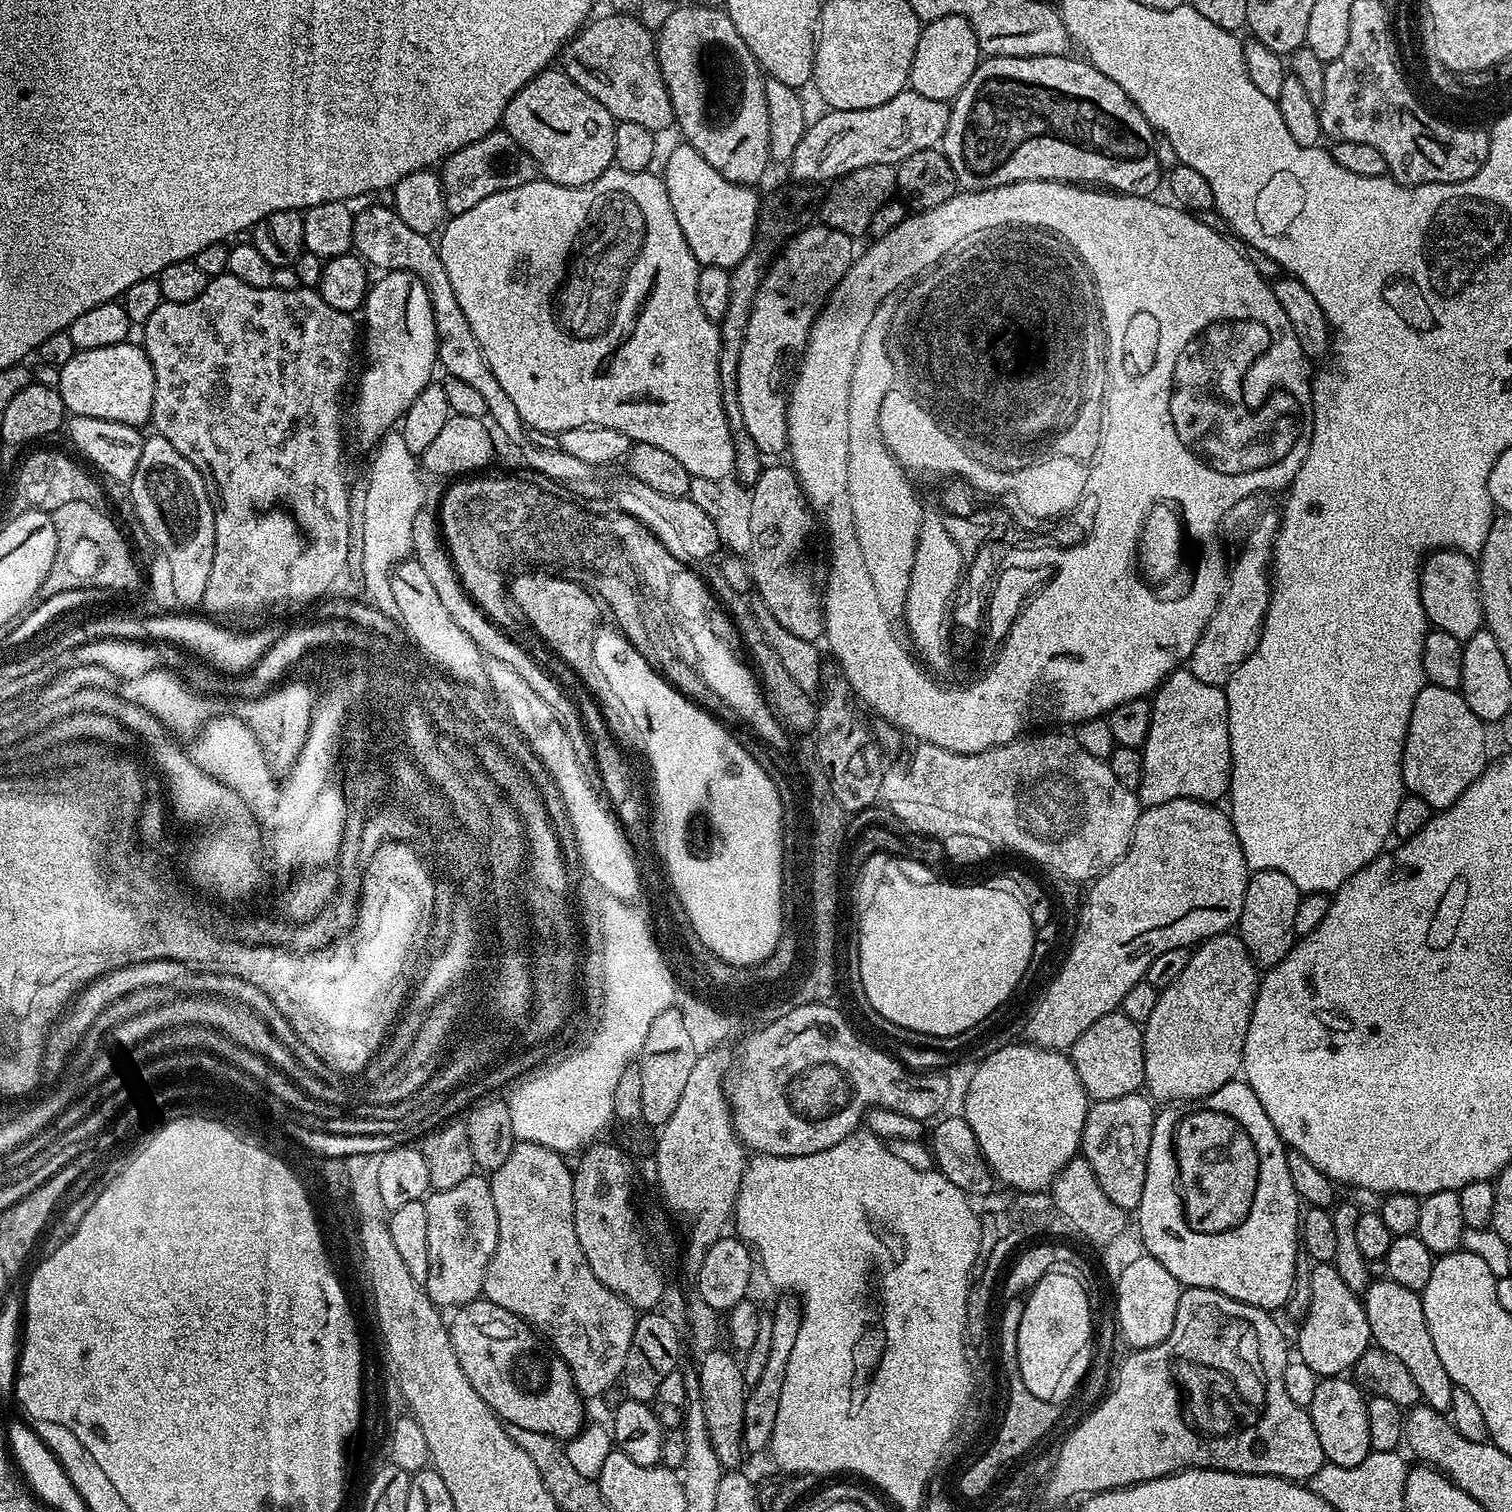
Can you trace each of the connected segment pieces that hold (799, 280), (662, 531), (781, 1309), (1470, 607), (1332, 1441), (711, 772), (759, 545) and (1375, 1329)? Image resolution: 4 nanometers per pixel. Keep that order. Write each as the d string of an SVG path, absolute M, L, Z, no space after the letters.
M823 222L817 224L817 228L801 227L781 248L779 256L772 262L772 267L765 271L764 281L750 310L746 338L738 346L740 361L736 364L736 404L740 407L740 420L744 423L744 432L752 439L753 446L768 456L776 456L787 449L790 373L808 347L808 338L812 335L816 318L824 305L829 303L831 296L828 295L831 292L833 295L839 289L840 281L854 263L853 237L829 228Z
M632 480L617 494L615 507L648 527L662 542L662 546L666 546L666 550L670 550L670 554L679 560L708 560L722 548L719 530L715 528L710 515L683 496L663 496L658 494L658 490L650 490L650 486Z
M799 1299L780 1300L770 1309L770 1358L766 1358L766 1370L762 1370L756 1384L747 1389L744 1398L744 1435L745 1453L760 1452L769 1447L774 1434L774 1422L778 1418L778 1402L782 1398L782 1382L786 1382L786 1362L790 1362L790 1350L794 1350L794 1341L798 1338L798 1330L804 1317L802 1304Z
M1454 548L1429 552L1420 566L1420 601L1435 631L1454 634L1454 638L1462 642L1469 640L1475 632L1481 631L1484 622L1477 561L1469 553L1457 552Z
M1324 1378L1317 1383L1314 1390L1314 1402L1310 1402L1308 1413L1318 1430L1318 1442L1322 1442L1325 1461L1338 1466L1358 1466L1372 1451L1370 1430L1366 1423L1365 1393L1351 1379Z
M626 639L616 640L616 660L600 660L600 664L616 664L616 668L603 668L607 673L611 684L616 684L616 692L624 696L624 704L632 708L632 716L636 716L636 724L644 728L644 740L648 740L648 752L652 756L652 764L656 768L656 780L660 780L660 800L664 800L664 812L668 812L668 864L672 864L672 876L675 876L675 884L679 889L681 903L686 903L687 912L692 920L698 938L702 943L719 959L738 967L750 967L763 963L770 959L772 955L768 949L775 944L776 933L779 928L779 885L780 885L780 847L779 847L779 828L780 828L780 805L777 803L776 792L773 791L772 784L768 779L773 775L769 769L764 769L734 737L731 736L729 729L714 716L709 716L703 708L697 704L692 704L690 700L683 696L676 688L672 687L664 677L660 676L650 666L640 660L638 650L630 646Z
M791 467L784 468L768 468L756 480L756 485L751 485L750 493L752 501L750 502L750 531L753 535L753 546L750 553L750 571L751 583L754 585L754 592L757 592L759 603L764 604L770 610L770 614L774 614L774 618L782 626L786 626L786 630L790 630L790 634L798 634L798 638L806 638L807 640L816 642L823 637L824 634L824 590L828 579L828 568L820 561L820 556L816 553L816 524L818 525L818 516L810 507L808 499L805 498L804 492L800 488L800 479L797 478Z
M1387 1278L1373 1279L1362 1293L1362 1303L1375 1347L1398 1358L1410 1370L1423 1403L1435 1412L1447 1413L1454 1385L1450 1374L1446 1374L1446 1366L1442 1366L1442 1358L1438 1358L1438 1350L1434 1350L1421 1293L1406 1290L1406 1286L1398 1286L1398 1282Z

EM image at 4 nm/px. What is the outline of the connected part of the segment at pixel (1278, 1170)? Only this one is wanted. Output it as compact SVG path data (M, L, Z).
M1233 1082L1222 1086L1222 1090L1214 1090L1214 1094L1204 1099L1189 1103L1175 1120L1162 1110L1156 1112L1156 1121L1152 1127L1150 1138L1150 1154L1146 1162L1146 1186L1142 1186L1142 1202L1138 1209L1140 1215L1140 1240L1144 1243L1143 1251L1152 1256L1184 1288L1209 1288L1215 1292L1226 1294L1238 1302L1246 1302L1250 1306L1258 1306L1269 1310L1283 1309L1290 1294L1290 1282L1293 1281L1294 1262L1300 1239L1300 1218L1302 1201L1294 1190L1294 1182L1290 1182L1290 1166L1288 1165L1289 1149L1281 1140L1278 1130L1274 1130L1274 1122L1262 1110L1262 1102L1258 1102L1258 1094L1250 1090L1246 1082Z

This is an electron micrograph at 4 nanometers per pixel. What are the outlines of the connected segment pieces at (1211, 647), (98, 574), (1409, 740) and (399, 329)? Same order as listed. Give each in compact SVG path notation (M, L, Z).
M1272 508L1265 512L1260 512L1256 516L1256 521L1252 524L1252 529L1244 536L1244 545L1240 548L1240 553L1236 556L1236 561L1231 561L1227 569L1226 576L1229 580L1223 585L1220 601L1206 626L1202 630L1202 638L1194 646L1194 650L1188 655L1186 661L1187 671L1194 674L1194 678L1199 678L1201 682L1210 682L1211 684L1225 685L1234 670L1254 654L1254 646L1258 646L1258 638L1264 629L1264 619L1268 613L1268 603L1272 597L1272 581L1270 579L1270 569L1272 566L1272 547L1276 544L1276 531L1280 528L1281 513Z
M66 502L66 506L58 506L58 510L54 510L50 515L54 522L54 534L58 534L58 542L50 574L46 574L42 586L36 591L37 601L43 602L55 596L73 594L72 592L80 592L83 588L109 588L112 592L124 592L127 588L134 587L139 580L141 583L141 569L140 572L136 569L136 560L132 557L119 526L104 513L104 510L86 502Z
M1425 683L1423 690L1414 698L1414 710L1410 710L1408 733L1404 739L1402 754L1402 778L1405 789L1411 795L1422 798L1433 810L1443 810L1460 797L1484 772L1490 763L1488 756L1488 736L1484 733L1485 721L1479 720L1466 706L1463 696L1455 688L1443 688Z
M385 272L379 278L377 284L375 281L369 287L362 309L364 324L368 327L368 333L362 336L362 348L368 351L369 364L360 376L360 393L356 396L356 432L361 442L370 446L375 445L403 417L426 385L433 383L432 367L435 369L438 364L434 310L424 283L413 272Z

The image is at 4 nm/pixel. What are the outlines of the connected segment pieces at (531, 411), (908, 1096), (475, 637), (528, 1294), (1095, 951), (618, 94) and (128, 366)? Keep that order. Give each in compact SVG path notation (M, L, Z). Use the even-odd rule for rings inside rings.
M613 166L594 182L577 188L558 186L549 180L537 178L526 182L526 186L514 186L514 190L502 190L498 194L490 194L490 198L482 198L478 206L452 216L443 225L439 236L442 266L446 266L450 286L454 286L458 306L462 306L466 322L470 322L470 330L474 330L474 338L478 338L478 346L494 378L498 378L502 390L506 390L510 402L514 402L529 429L559 434L593 424L606 426L610 430L621 431L632 442L666 450L677 462L686 466L692 477L724 482L732 476L730 474L736 468L736 444L732 441L732 428L724 413L724 392L720 389L720 330L714 321L702 314L702 306L698 303L698 274L702 265L694 258L690 246L686 246L686 238L682 238L682 226L678 226L678 218L674 218L674 206L670 206L670 194L666 194L666 186L660 176L648 171L627 172ZM602 248L610 250L606 264L612 256L612 296L606 302L604 296L596 296L596 290L594 296L590 292L590 280L602 280L602 272L596 274L596 270L602 270Z
M804 1008L777 1020L769 1020L760 1027L745 1038L744 1072L733 1078L732 1090L730 1086L731 1095L740 1099L740 1108L731 1109L733 1130L744 1148L753 1148L753 1153L805 1156L818 1154L818 1150L830 1150L830 1146L838 1146L838 1142L861 1127L864 1113L869 1108L898 1110L898 1114L925 1122L945 1111L944 1103L948 1100L946 1077L936 1072L924 1072L921 1076L907 1072L894 1057L879 1052L871 1043L857 1043L836 1012L826 1008Z
M423 510L415 515L412 552L418 562L418 566L422 566L422 570L426 570L426 575L430 577L430 582L434 586L434 591L437 592L438 598L446 606L446 610L450 610L450 618L454 618L454 623L461 630L466 630L466 634L470 634L470 638L479 646L483 655L509 664L535 692L542 694L542 698L553 702L559 701L560 692L556 689L558 687L557 681L545 669L543 672L539 668L541 665L522 651L503 629L489 620L482 609L476 606L475 600L465 593L464 586L460 582L460 575L452 567L452 557L449 556L447 547L442 539L442 529L435 511Z
M517 1142L506 1162L491 1173L494 1210L498 1210L498 1246L488 1263L482 1296L535 1329L551 1345L555 1355L567 1362L577 1392L589 1398L602 1395L615 1380L617 1383L623 1377L626 1350L630 1350L634 1338L638 1312L594 1278L594 1270L590 1270L590 1262L586 1262L586 1254L578 1246L578 1233L574 1230L573 1169L564 1160L567 1159L561 1153L546 1146Z
M1171 800L1153 808L1145 807L1141 811L1138 822L1134 826L1134 838L1130 842L1124 857L1113 868L1108 868L1102 875L1091 881L1088 889L1088 908L1082 934L1079 935L1075 951L1066 952L1064 965L1061 966L1060 973L1055 973L1051 977L1055 987L1052 987L1051 991L1047 992L1047 997L1043 999L1043 1003L1039 1005L1038 1010L1035 1011L1034 1018L1031 1019L1031 1025L1027 1030L1028 1040L1031 1043L1037 1044L1039 1048L1071 1049L1072 1043L1086 1030L1090 1030L1090 1026L1094 1026L1094 1022L1098 1022L1098 1018L1102 1018L1106 1014L1119 1009L1122 998L1126 998L1126 990L1130 990L1130 986L1134 986L1139 980L1147 977L1150 962L1154 962L1154 958L1158 958L1158 954L1166 954L1166 950L1171 948L1191 949L1193 946L1209 940L1212 936L1235 929L1239 925L1242 902L1246 898L1246 886L1248 885L1250 869L1246 858L1242 854L1242 846L1232 829L1231 815L1225 809L1223 812L1222 809L1216 807L1220 806L1202 800Z
M611 15L585 23L564 45L562 71L575 84L582 86L590 98L602 102L618 122L638 122L638 126L646 126L655 133L673 127L672 103L656 57L653 29L651 32L642 21L635 20L635 15Z
M125 342L98 350L79 349L60 370L58 391L72 416L102 418L122 422L131 428L147 425L154 406L154 370L139 343Z

